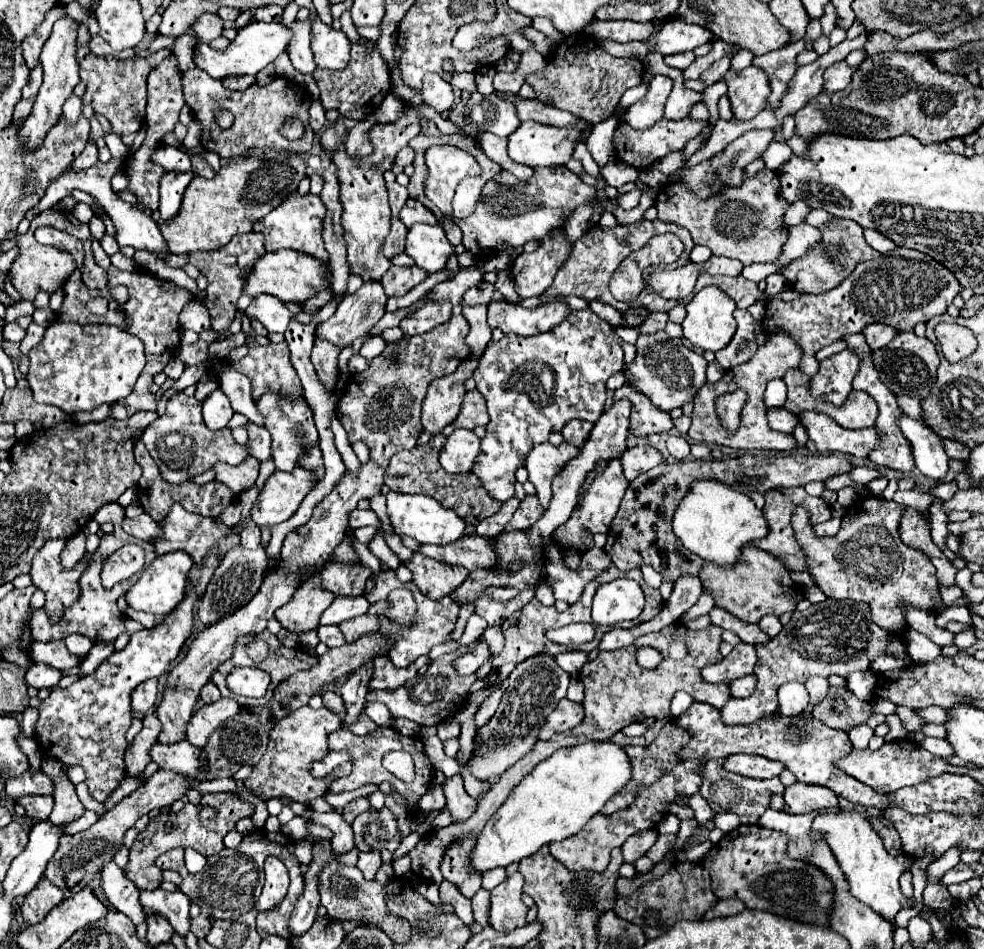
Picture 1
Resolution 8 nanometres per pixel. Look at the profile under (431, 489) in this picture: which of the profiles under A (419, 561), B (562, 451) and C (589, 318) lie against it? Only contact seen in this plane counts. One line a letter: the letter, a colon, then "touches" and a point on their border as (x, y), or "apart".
A: apart
B: apart
C: touches (486, 488)

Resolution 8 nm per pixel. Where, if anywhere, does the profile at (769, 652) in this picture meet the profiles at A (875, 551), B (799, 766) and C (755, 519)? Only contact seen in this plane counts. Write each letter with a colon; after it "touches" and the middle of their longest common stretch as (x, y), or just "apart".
A: touches (870, 609)
B: touches (741, 724)
C: apart

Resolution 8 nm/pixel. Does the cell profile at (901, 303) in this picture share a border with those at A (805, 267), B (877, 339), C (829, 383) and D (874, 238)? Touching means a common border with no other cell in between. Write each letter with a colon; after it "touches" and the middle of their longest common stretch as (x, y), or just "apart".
A: touches (842, 280)
B: touches (882, 323)
C: touches (817, 371)
D: touches (888, 251)

